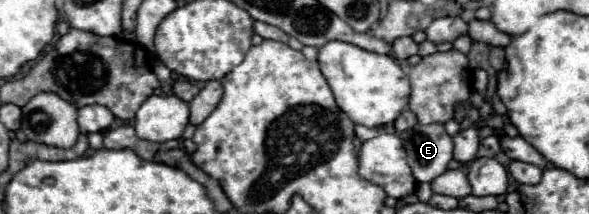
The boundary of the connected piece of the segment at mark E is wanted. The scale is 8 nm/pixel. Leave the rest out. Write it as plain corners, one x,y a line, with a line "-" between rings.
416,124
412,130
402,132
408,164
418,182
432,182
448,170
452,160
452,138
444,132
442,124

